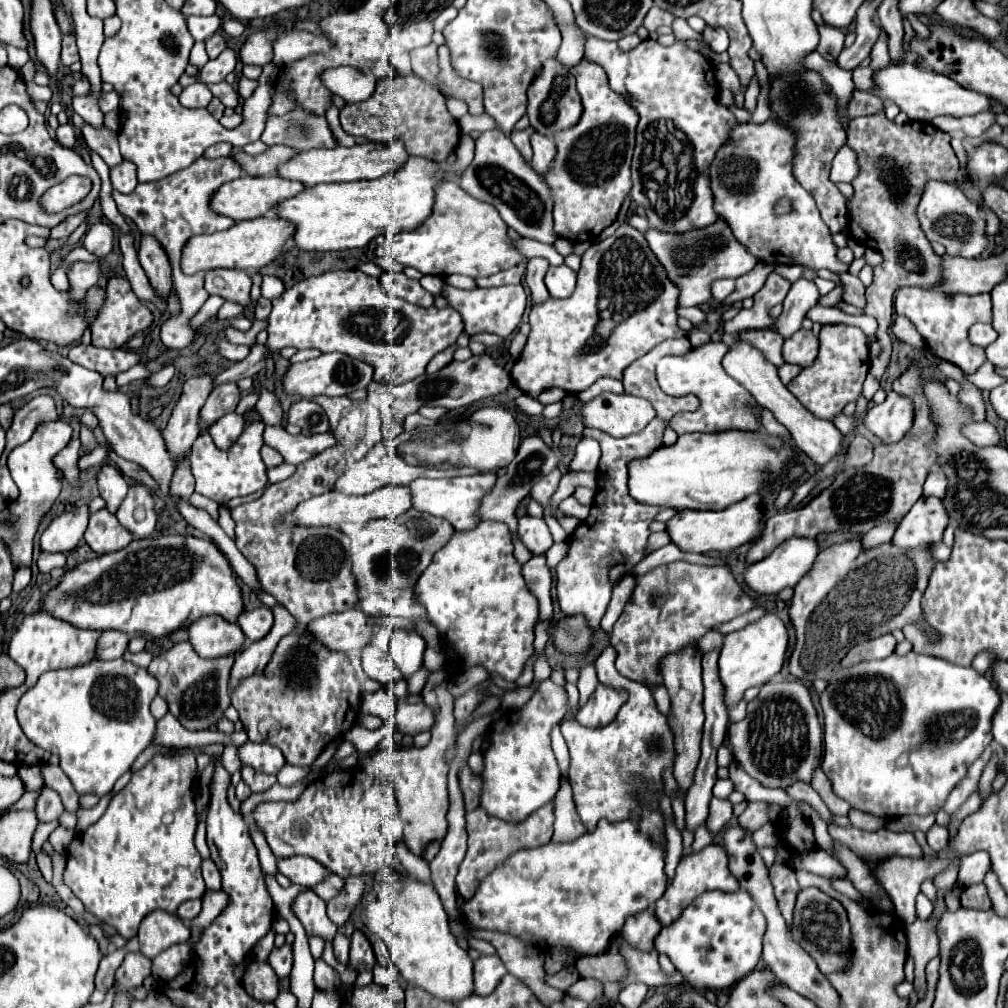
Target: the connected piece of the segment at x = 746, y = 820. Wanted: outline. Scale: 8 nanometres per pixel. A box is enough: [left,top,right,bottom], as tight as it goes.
[738,801,774,831]

